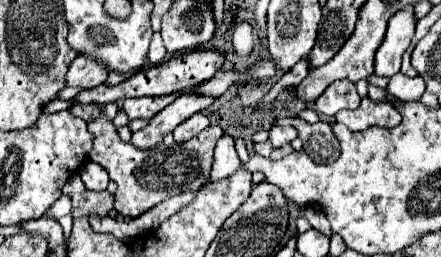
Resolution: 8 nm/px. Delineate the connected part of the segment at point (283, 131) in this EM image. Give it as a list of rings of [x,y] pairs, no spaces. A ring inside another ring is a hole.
[[[273,126],[269,132],[271,132],[269,140],[273,142],[275,148],[279,148],[285,142],[291,142],[293,138],[297,138],[297,130],[293,126]]]

